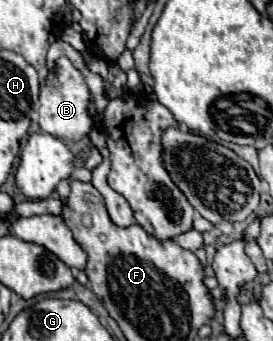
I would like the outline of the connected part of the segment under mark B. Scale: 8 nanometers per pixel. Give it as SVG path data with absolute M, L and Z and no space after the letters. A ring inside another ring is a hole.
M58 59L56 67L50 73L50 79L44 81L40 91L40 127L42 131L56 135L66 141L78 141L84 135L90 133L94 121L88 117L88 103L90 103L90 91L80 75L80 71L68 61Z

